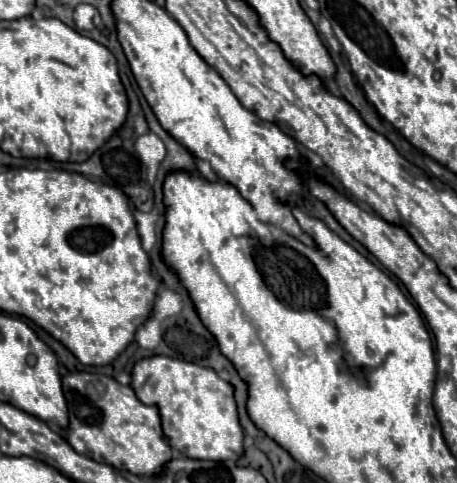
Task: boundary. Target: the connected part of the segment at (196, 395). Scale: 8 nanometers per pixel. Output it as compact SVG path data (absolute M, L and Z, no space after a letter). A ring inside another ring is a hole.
M155 354L135 362L131 388L143 404L159 408L163 436L175 452L187 458L215 462L237 460L243 454L243 430L233 400L233 386L213 368Z

